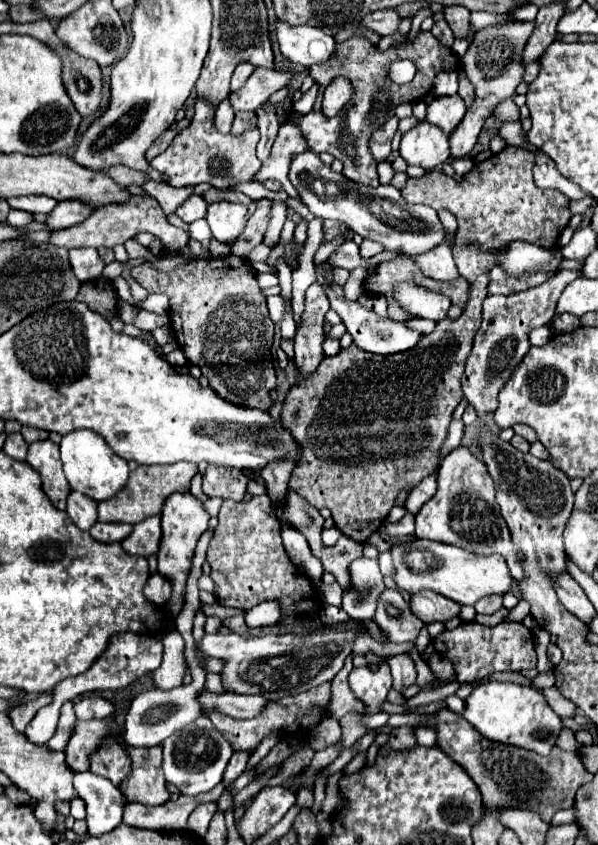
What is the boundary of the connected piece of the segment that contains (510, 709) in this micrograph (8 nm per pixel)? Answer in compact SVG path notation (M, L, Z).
M488 681L476 685L466 699L466 707L462 717L474 725L482 737L498 743L510 743L514 747L536 751L538 755L550 753L556 735L562 727L562 719L550 709L544 695L530 687L520 687L514 683L502 681Z

